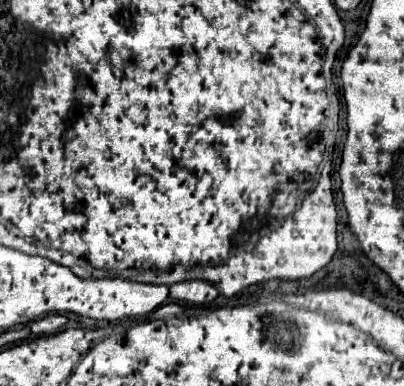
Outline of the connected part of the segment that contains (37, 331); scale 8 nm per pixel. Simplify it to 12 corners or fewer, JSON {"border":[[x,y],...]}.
{"border":[[50,314],[28,324],[32,336],[56,334],[68,322],[62,314]]}

